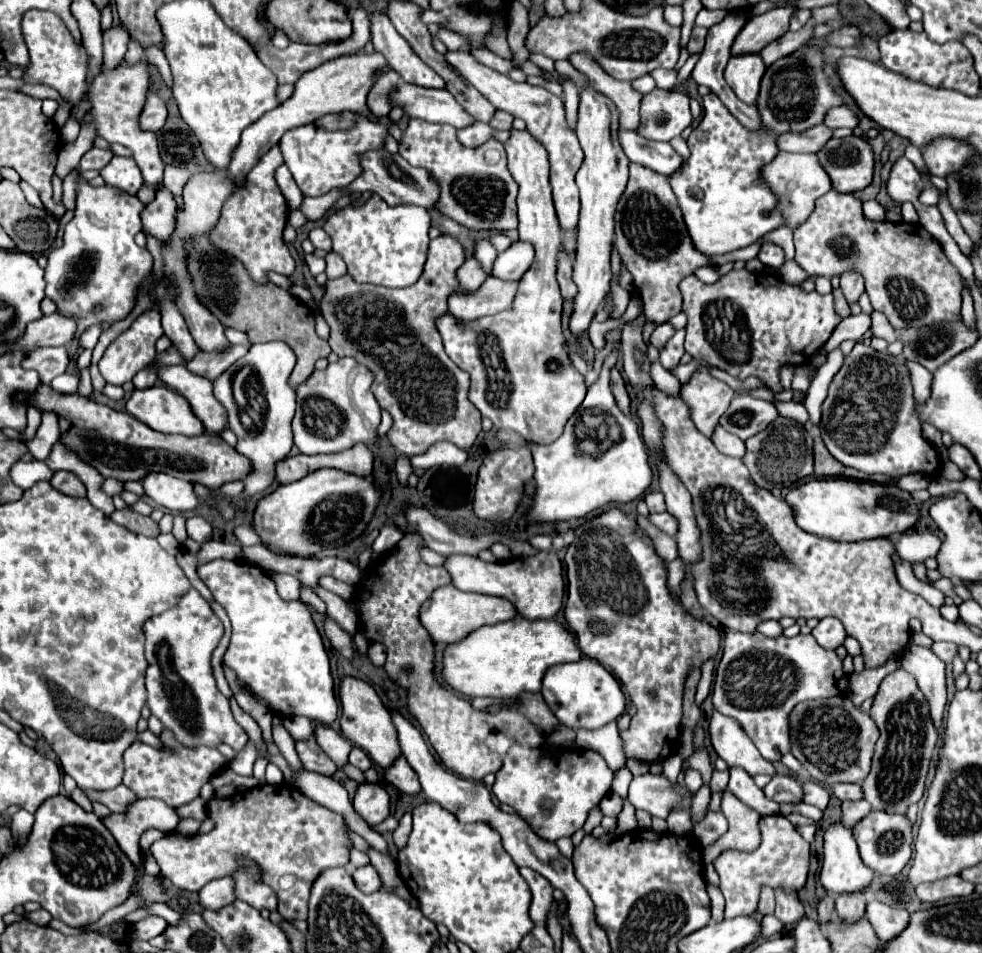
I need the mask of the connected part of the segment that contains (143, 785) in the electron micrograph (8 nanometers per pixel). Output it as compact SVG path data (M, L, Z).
M163 728L159 740L163 742L163 750L147 746L139 740L135 740L127 750L125 750L125 778L123 784L131 790L135 790L135 794L139 798L159 798L163 802L167 802L173 808L179 808L183 804L189 804L191 800L195 800L201 792L201 786L209 782L211 776L215 776L219 770L223 770L229 760L225 756L219 754L219 750L211 750L211 748L187 748L183 744L179 744L175 740L175 736L171 734L171 730Z

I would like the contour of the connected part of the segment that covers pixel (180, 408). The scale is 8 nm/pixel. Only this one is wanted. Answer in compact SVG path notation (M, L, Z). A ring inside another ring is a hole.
M165 386L135 390L127 400L127 412L161 434L201 436L203 426L185 398Z

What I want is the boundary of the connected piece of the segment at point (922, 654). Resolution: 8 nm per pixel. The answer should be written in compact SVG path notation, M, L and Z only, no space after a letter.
M909 644L901 658L901 668L907 670L919 690L925 694L931 710L931 720L941 736L939 750L943 746L943 710L947 702L947 690L945 690L945 664L929 650L915 644Z

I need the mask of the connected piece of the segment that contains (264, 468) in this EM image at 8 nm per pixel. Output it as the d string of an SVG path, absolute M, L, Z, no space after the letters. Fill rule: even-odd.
M265 342L265 344L255 344L249 348L249 352L239 358L233 366L229 366L215 382L215 398L225 406L227 410L227 420L229 420L229 428L233 430L233 434L237 436L237 452L243 454L249 462L251 462L251 472L241 480L245 484L245 490L241 494L243 500L239 500L239 510L245 510L245 504L251 496L267 490L273 480L275 480L275 464L285 460L285 456L289 454L291 446L293 446L293 434L291 434L291 420L295 414L295 390L287 384L289 374L295 366L295 358L293 352L289 350L289 346L285 346L285 342ZM249 366L255 376L261 382L263 388L263 396L265 396L265 410L263 410L263 420L257 422L255 426L245 426L241 416L239 416L239 406L233 398L233 376L243 368Z

